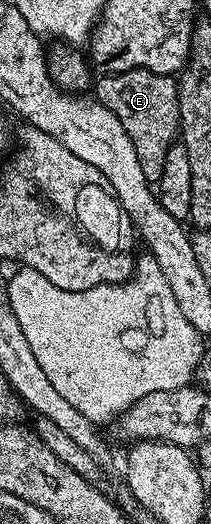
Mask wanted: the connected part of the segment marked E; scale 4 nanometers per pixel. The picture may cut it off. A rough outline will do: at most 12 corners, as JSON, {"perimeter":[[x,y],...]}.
{"perimeter":[[103,74],[94,99],[117,114],[145,178],[180,135],[176,77]]}

